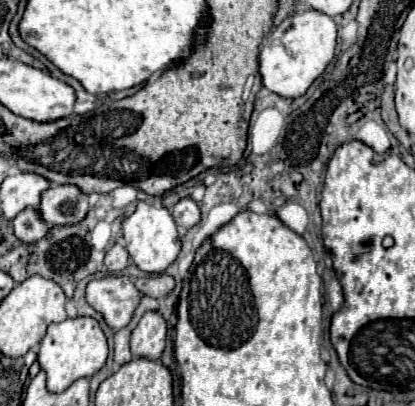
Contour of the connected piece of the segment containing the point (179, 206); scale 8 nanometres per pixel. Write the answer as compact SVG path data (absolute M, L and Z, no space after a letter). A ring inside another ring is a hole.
M190 197L180 199L180 201L172 207L172 217L174 217L174 221L176 221L178 227L184 227L184 229L194 227L194 225L200 221L198 203L192 201Z

